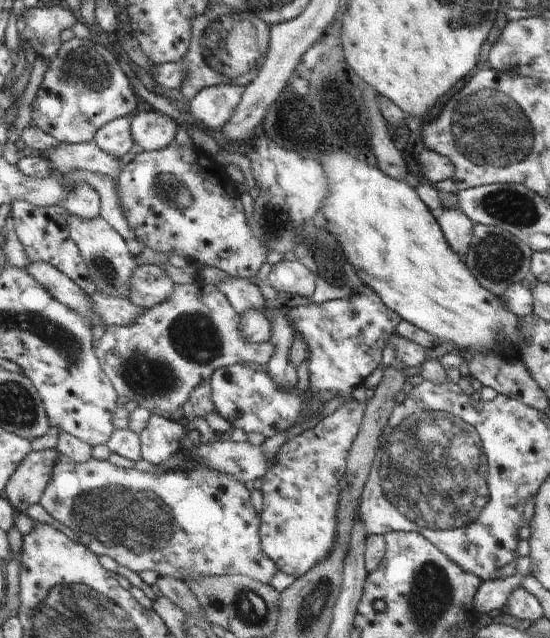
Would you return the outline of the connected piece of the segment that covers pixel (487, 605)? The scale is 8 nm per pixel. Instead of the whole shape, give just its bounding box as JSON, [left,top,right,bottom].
[474,557,530,619]

